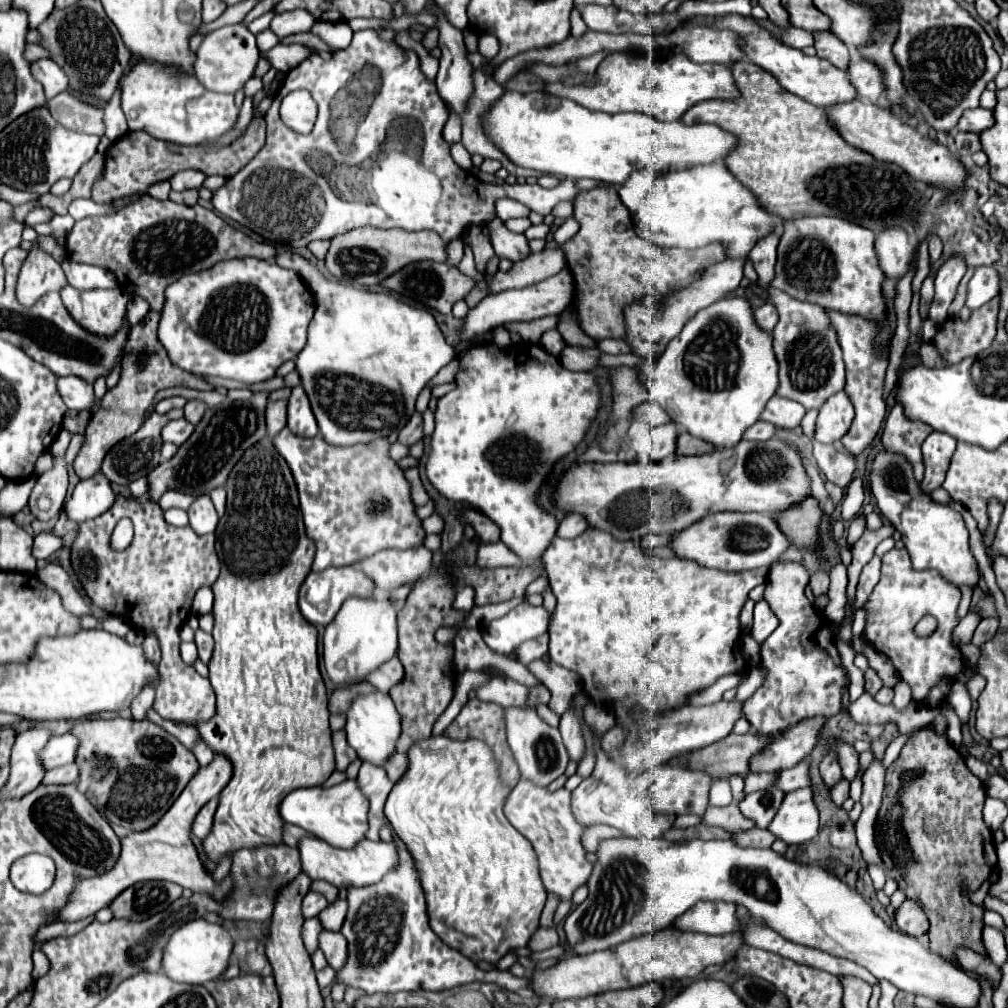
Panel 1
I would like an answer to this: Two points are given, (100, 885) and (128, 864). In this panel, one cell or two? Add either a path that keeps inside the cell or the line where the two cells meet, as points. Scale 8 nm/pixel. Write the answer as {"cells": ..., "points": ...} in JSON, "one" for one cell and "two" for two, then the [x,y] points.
{"cells":"one","points":[[119,868]]}

